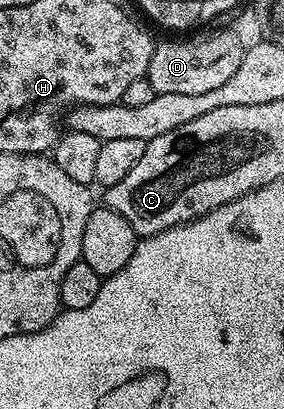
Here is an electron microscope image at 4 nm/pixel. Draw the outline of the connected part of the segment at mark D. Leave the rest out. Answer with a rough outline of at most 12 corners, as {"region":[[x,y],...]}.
{"region":[[233,33],[158,40],[145,72],[163,95],[223,87],[245,54]]}

